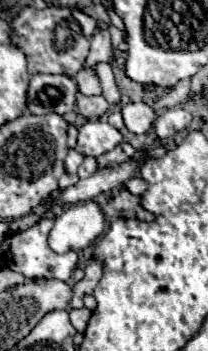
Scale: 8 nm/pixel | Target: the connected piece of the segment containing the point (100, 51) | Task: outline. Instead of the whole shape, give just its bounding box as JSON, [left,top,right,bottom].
[87,29,113,65]

